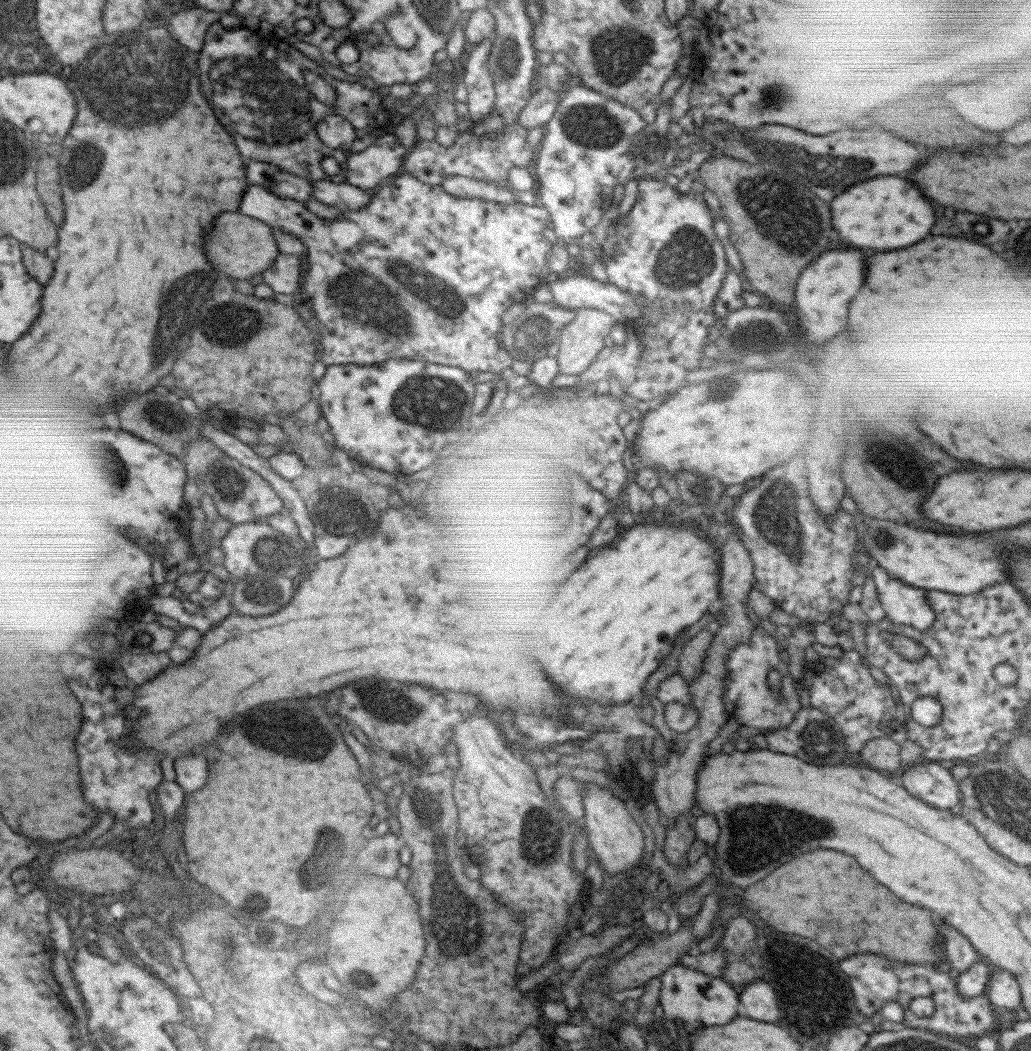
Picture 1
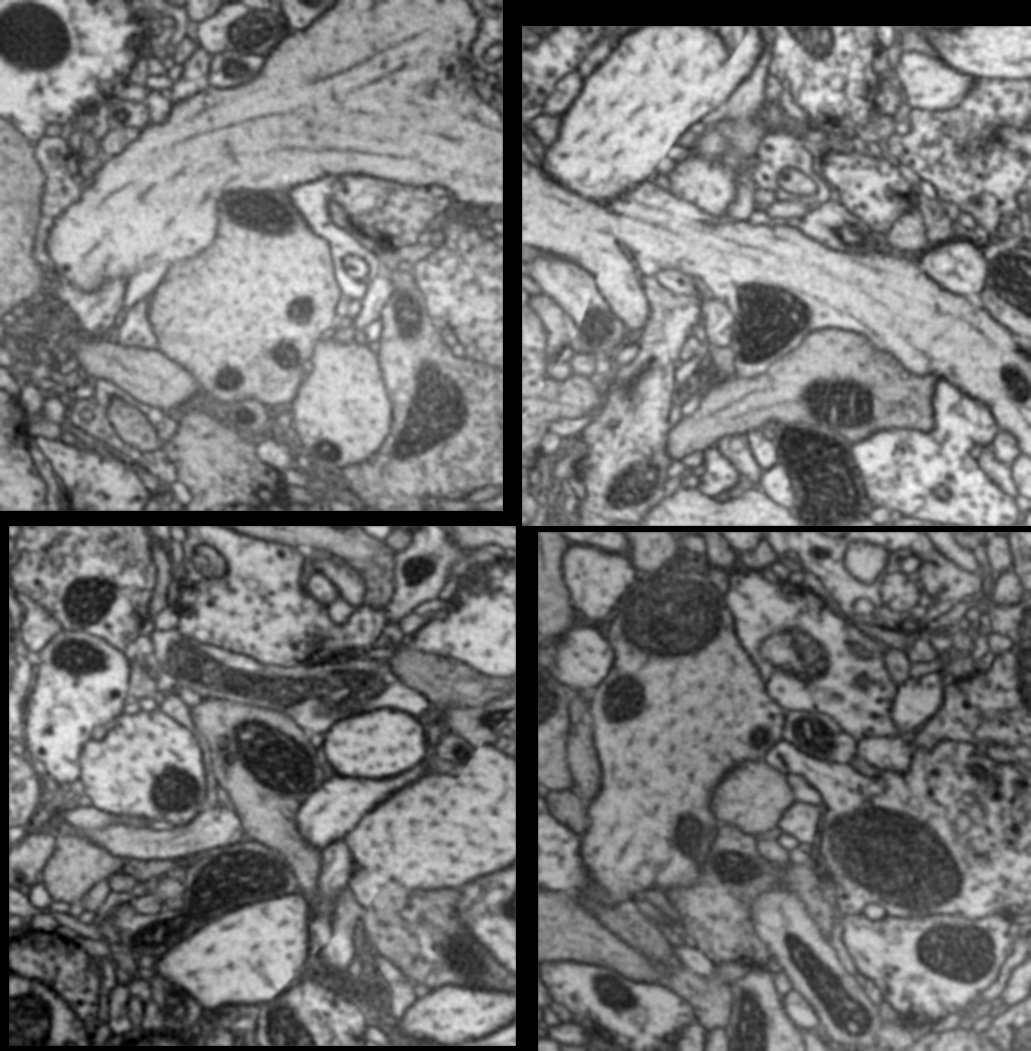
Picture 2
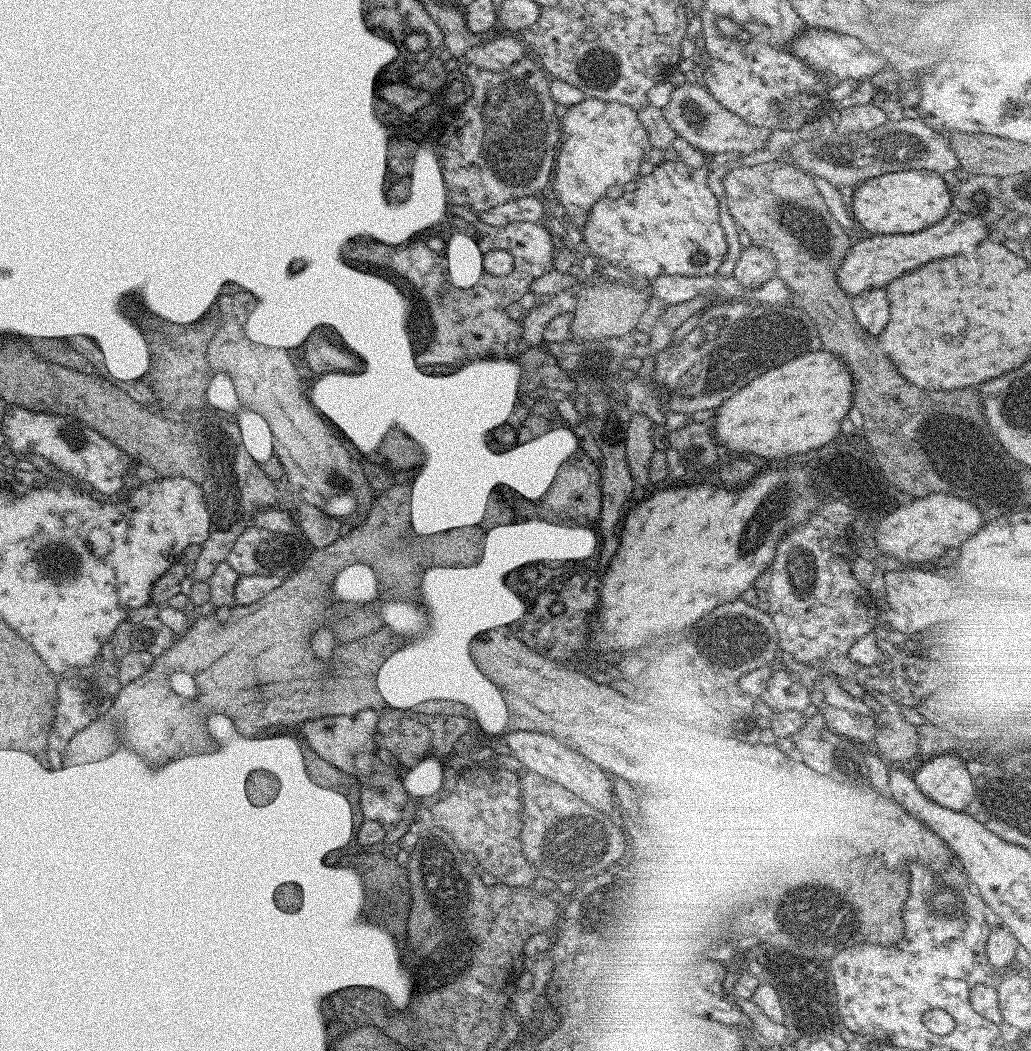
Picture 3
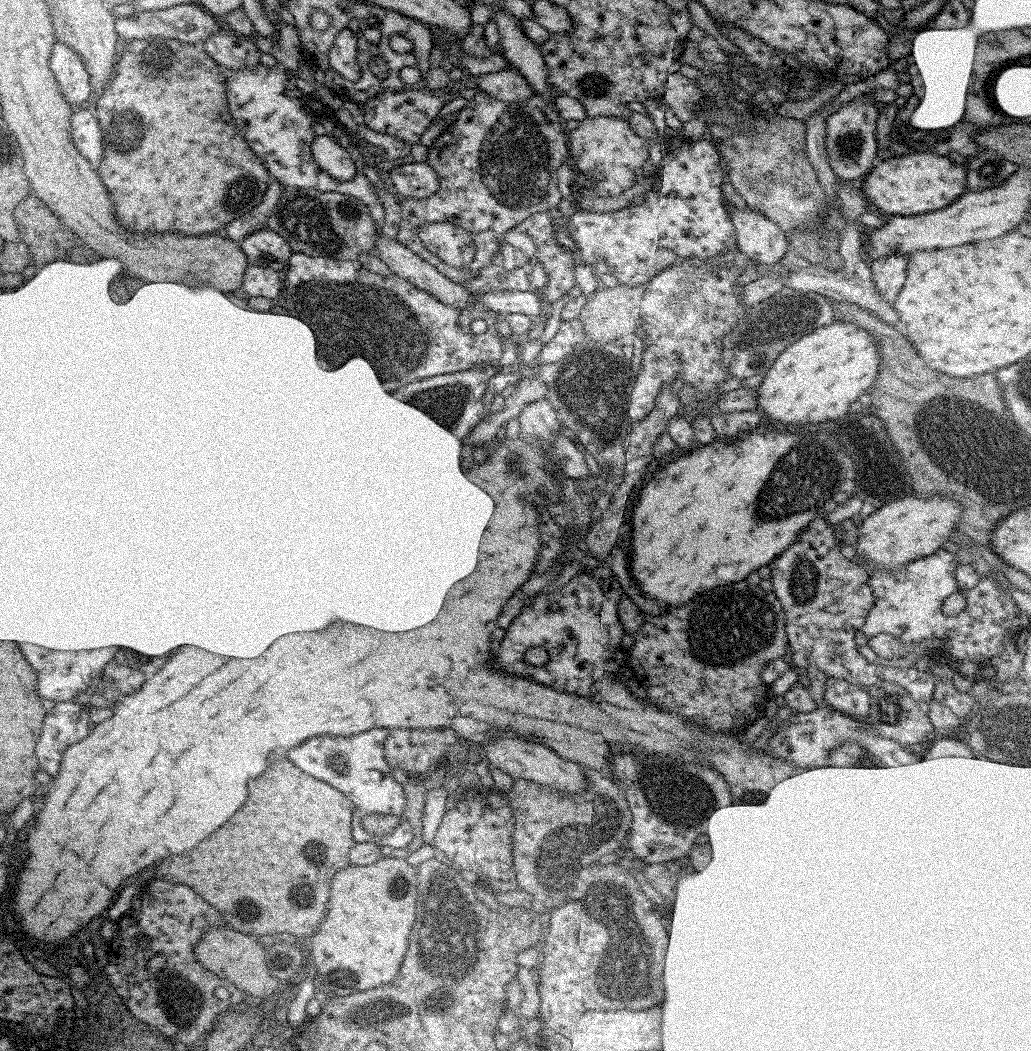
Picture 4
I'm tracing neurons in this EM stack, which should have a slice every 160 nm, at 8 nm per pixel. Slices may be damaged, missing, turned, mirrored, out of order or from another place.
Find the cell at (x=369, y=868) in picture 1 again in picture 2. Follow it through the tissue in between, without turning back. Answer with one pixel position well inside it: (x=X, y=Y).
(x=379, y=290)

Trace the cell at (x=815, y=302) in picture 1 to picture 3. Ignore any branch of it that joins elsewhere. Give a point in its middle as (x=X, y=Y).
(x=873, y=262)

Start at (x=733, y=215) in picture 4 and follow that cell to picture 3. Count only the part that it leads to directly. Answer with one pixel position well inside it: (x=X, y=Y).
(x=755, y=265)

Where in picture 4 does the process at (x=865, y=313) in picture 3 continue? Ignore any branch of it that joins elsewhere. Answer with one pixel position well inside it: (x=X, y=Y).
(x=889, y=274)

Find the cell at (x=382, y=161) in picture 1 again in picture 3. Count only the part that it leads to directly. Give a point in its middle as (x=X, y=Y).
(x=403, y=156)

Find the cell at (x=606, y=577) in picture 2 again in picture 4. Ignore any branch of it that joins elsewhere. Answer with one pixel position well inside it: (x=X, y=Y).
(x=75, y=81)

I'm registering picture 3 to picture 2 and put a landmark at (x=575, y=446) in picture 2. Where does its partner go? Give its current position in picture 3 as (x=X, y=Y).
(x=557, y=963)

